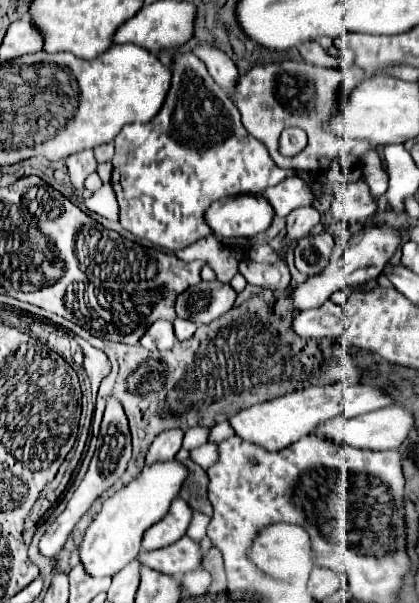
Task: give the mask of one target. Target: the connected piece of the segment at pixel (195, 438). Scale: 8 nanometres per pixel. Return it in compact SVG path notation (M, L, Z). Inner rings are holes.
M195 426L195 428L189 428L189 430L185 430L183 448L189 448L189 450L193 450L193 448L199 448L199 446L207 444L207 442L201 442L201 440L203 440L203 432L201 432L201 430L207 430L207 432L209 432L209 428L207 428L207 426Z

